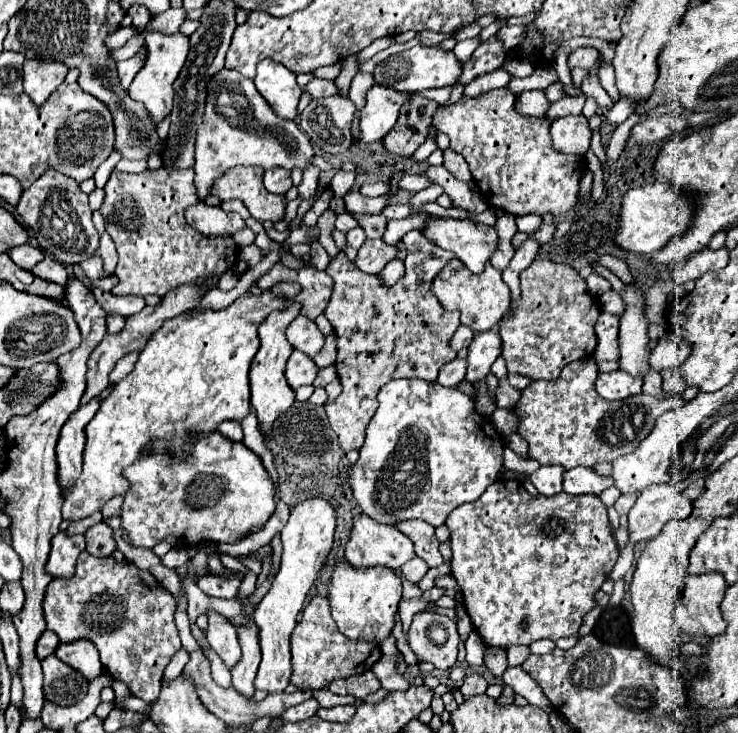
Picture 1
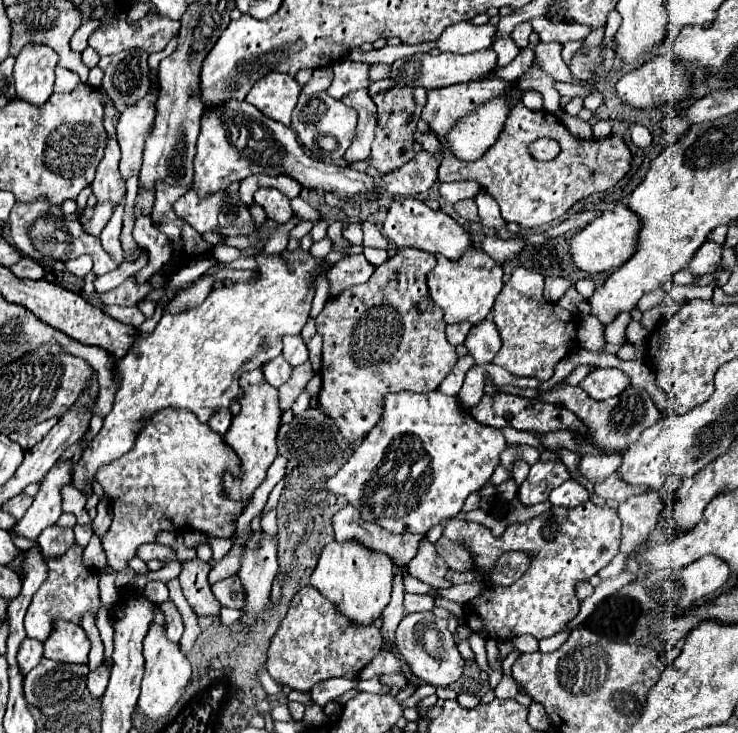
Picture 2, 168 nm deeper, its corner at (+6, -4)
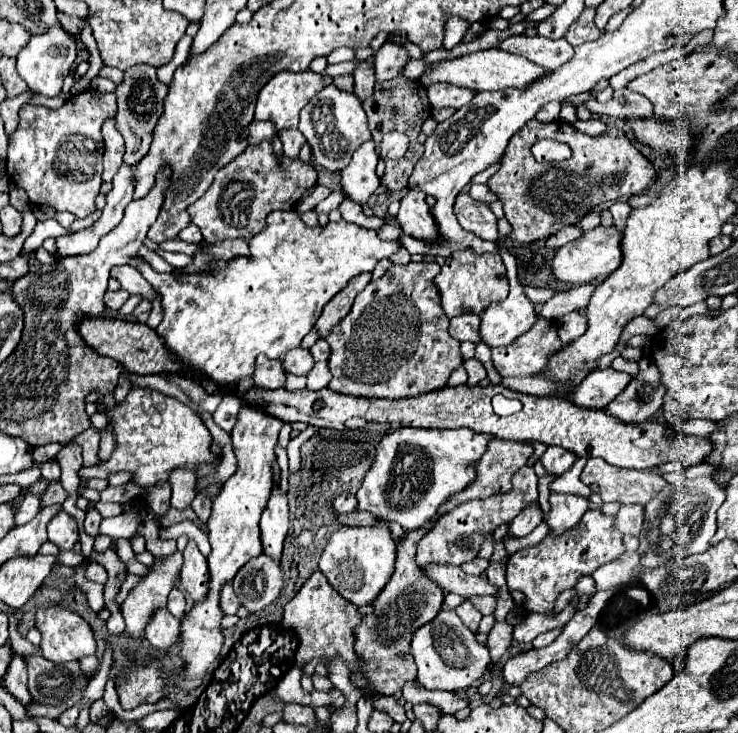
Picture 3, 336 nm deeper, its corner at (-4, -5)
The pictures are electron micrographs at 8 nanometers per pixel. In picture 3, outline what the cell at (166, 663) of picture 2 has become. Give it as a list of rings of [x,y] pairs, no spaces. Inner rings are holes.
[[[168,608],[156,610],[154,618],[144,630],[144,638],[156,648],[156,650],[170,650],[178,642],[178,630],[180,630],[180,620],[174,618]]]

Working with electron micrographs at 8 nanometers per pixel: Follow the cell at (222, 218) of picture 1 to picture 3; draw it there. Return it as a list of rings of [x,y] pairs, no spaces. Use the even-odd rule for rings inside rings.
[[[260,142],[258,146],[248,146],[238,158],[234,158],[230,164],[226,164],[216,176],[212,186],[206,190],[202,198],[198,198],[190,208],[192,224],[196,224],[208,244],[226,240],[226,238],[246,238],[260,234],[266,226],[266,216],[274,210],[294,210],[296,202],[304,196],[308,188],[312,188],[318,180],[318,172],[312,162],[302,162],[300,156],[288,158],[288,156],[276,156],[272,150],[272,142]]]

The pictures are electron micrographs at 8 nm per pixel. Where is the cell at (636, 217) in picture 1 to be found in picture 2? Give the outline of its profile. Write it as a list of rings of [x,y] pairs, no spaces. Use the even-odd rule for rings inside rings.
[[[618,203],[612,211],[604,211],[598,219],[588,223],[570,241],[570,253],[576,267],[580,267],[586,273],[600,273],[624,265],[624,261],[628,261],[628,257],[632,257],[632,253],[636,251],[638,229],[640,229],[640,217],[636,217],[636,213],[632,213],[632,209],[628,209],[626,203]]]

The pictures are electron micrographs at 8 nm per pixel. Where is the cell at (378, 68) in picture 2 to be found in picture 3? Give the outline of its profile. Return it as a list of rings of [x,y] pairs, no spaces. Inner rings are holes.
[[[412,60],[408,66],[406,66],[406,72],[404,72],[404,76],[408,76],[408,78],[420,78],[424,72],[426,72],[426,68],[428,68],[428,64],[426,62],[422,62],[422,60]]]

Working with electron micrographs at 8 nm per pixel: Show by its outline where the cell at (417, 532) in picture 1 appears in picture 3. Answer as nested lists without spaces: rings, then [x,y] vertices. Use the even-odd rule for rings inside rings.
[[[430,564],[430,566],[424,566],[424,570],[446,592],[456,592],[464,598],[470,598],[470,596],[498,596],[496,586],[486,582],[482,576],[464,574],[464,570],[458,568],[458,566]]]

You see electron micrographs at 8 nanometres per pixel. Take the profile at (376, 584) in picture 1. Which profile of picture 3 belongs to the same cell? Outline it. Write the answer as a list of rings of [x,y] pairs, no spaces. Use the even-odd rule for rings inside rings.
[[[378,518],[374,526],[350,526],[334,532],[322,552],[320,570],[340,596],[350,600],[354,606],[368,606],[390,580],[394,560],[396,542],[390,534],[390,526],[386,520]]]

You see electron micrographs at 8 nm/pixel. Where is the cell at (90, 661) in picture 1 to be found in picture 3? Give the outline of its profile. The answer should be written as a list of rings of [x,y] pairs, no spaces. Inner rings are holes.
[[[40,608],[36,612],[36,628],[42,634],[42,656],[52,662],[80,660],[96,652],[90,624],[66,608]]]

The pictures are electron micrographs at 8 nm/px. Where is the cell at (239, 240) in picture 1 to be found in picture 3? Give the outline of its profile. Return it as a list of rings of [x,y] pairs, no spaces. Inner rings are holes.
[[[190,224],[188,228],[184,228],[184,230],[178,234],[178,238],[184,240],[184,242],[192,242],[192,244],[200,244],[200,242],[202,242],[202,234],[200,234],[198,226],[194,226],[194,224]]]

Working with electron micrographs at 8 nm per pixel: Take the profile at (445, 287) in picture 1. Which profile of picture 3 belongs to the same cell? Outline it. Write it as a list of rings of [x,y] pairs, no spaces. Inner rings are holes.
[[[472,250],[456,252],[450,262],[440,268],[440,274],[434,278],[440,292],[440,304],[448,318],[474,312],[482,314],[492,302],[500,302],[508,296],[508,278],[506,266],[498,254],[476,254]]]

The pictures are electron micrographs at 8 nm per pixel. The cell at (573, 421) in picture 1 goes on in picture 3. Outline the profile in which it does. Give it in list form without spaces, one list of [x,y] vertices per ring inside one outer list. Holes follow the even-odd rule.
[[[644,356],[638,366],[638,376],[632,378],[624,392],[618,394],[614,402],[604,408],[608,414],[630,424],[650,420],[662,408],[666,390],[662,388],[658,366],[654,366],[654,360],[650,356]]]

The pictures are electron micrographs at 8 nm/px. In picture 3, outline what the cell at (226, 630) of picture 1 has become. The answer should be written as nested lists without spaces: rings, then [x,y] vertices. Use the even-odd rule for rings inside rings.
[[[190,540],[184,550],[184,568],[180,572],[182,588],[190,594],[192,600],[202,600],[208,592],[208,580],[208,562],[200,554],[196,542]]]

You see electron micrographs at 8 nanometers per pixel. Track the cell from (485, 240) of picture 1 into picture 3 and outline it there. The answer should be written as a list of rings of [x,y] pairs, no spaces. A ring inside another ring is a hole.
[[[408,188],[406,196],[400,200],[400,210],[396,220],[402,224],[404,234],[410,234],[420,240],[438,242],[438,228],[430,214],[430,206],[424,200],[426,196],[418,188]]]

